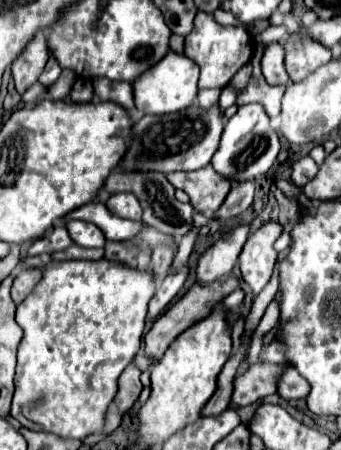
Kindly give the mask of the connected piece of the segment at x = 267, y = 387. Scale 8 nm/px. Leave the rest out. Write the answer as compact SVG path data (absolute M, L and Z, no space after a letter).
M260 364L250 366L242 376L234 378L232 404L248 406L270 394L276 394L278 378L288 370L290 364Z

